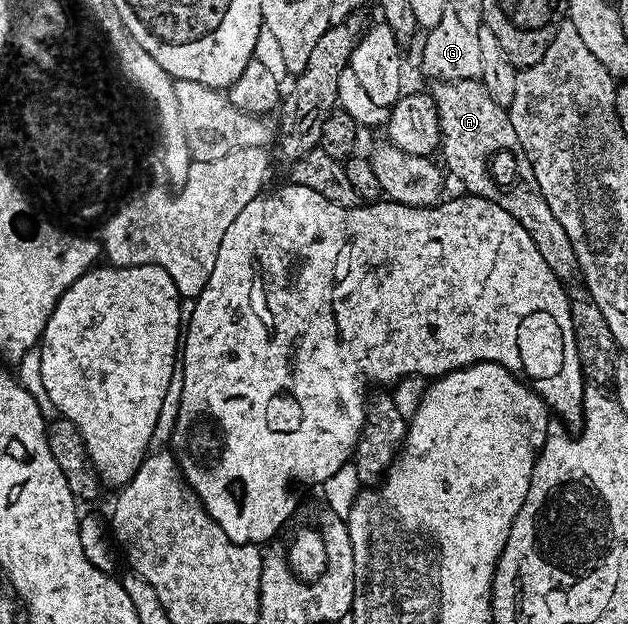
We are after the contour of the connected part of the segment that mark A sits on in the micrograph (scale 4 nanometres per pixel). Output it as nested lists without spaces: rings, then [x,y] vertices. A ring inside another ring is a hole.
[[[480,80],[471,81],[442,81],[434,84],[431,89],[431,96],[437,102],[437,114],[439,115],[439,123],[441,124],[441,144],[439,146],[440,156],[445,156],[444,168],[450,173],[453,172],[463,184],[466,185],[468,192],[475,197],[482,197],[491,203],[495,203],[499,207],[503,207],[503,211],[507,211],[516,219],[523,227],[523,231],[527,231],[527,235],[531,235],[531,239],[535,243],[535,247],[539,247],[539,255],[543,255],[543,263],[547,263],[547,267],[551,267],[551,271],[555,276],[562,279],[568,279],[572,273],[578,272],[577,260],[575,259],[575,251],[571,247],[571,243],[567,239],[567,231],[563,231],[563,223],[559,223],[559,219],[555,219],[555,214],[551,212],[551,207],[547,207],[547,199],[543,199],[543,191],[539,191],[539,183],[535,179],[535,171],[531,171],[531,163],[527,159],[527,155],[523,151],[523,147],[519,143],[519,135],[515,135],[515,127],[511,127],[511,119],[509,118],[509,110],[506,106],[495,103],[495,99],[491,99],[491,95],[487,95],[487,87],[481,85]]]

